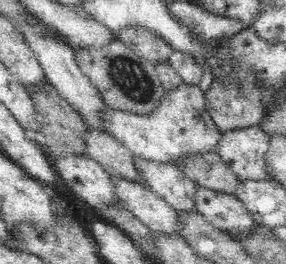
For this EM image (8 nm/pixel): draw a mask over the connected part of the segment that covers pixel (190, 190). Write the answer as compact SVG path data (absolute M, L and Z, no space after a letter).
M135 157L139 173L147 186L176 212L197 212L195 194L199 187L191 181L178 166L158 164Z

